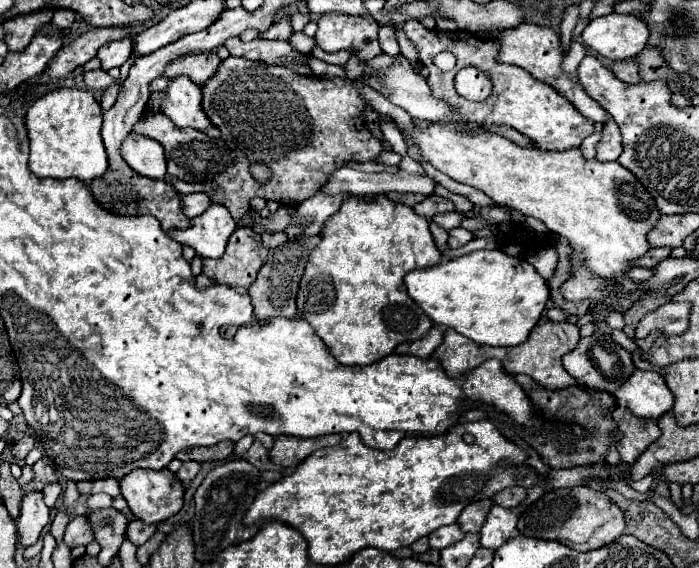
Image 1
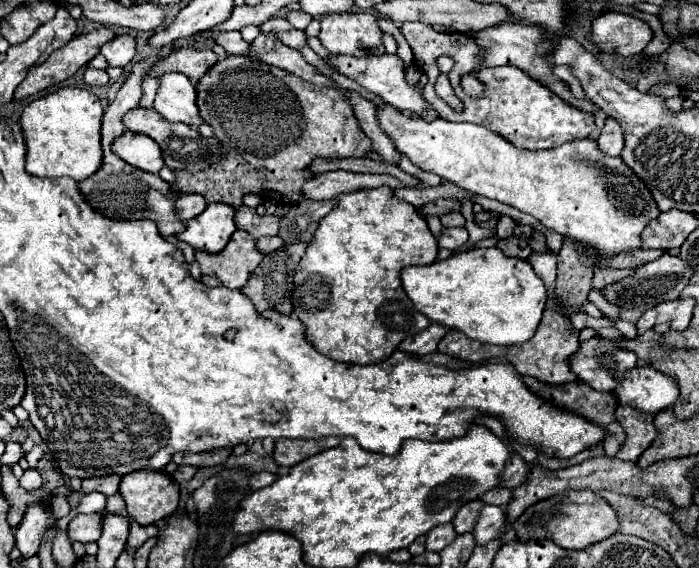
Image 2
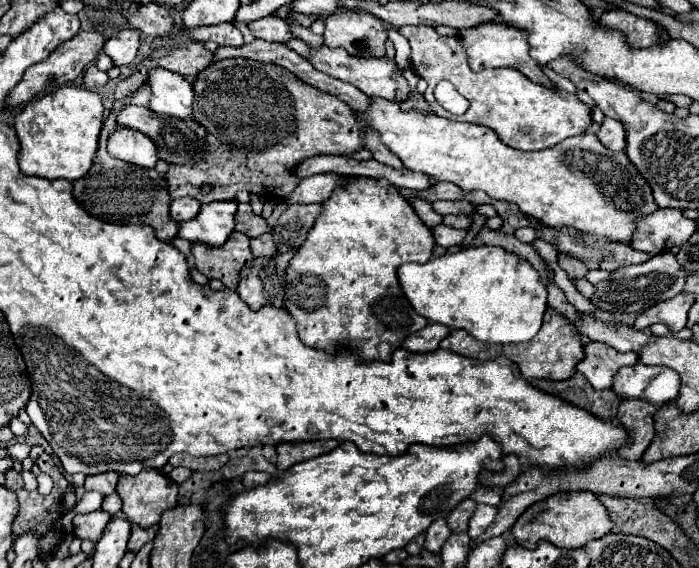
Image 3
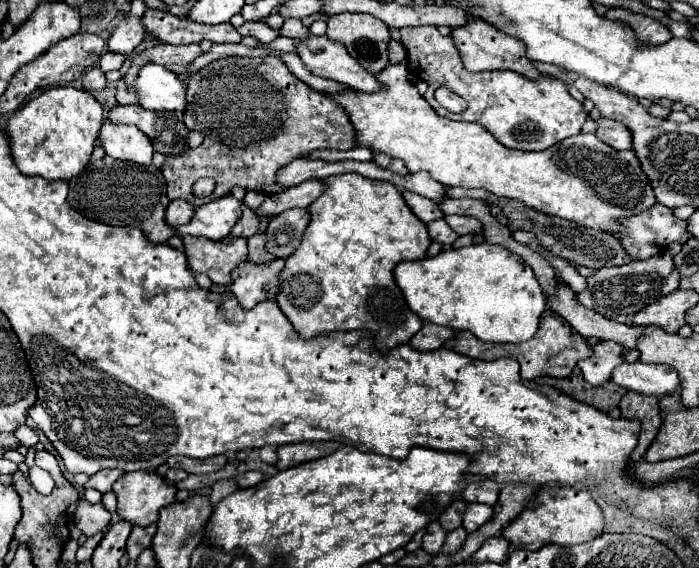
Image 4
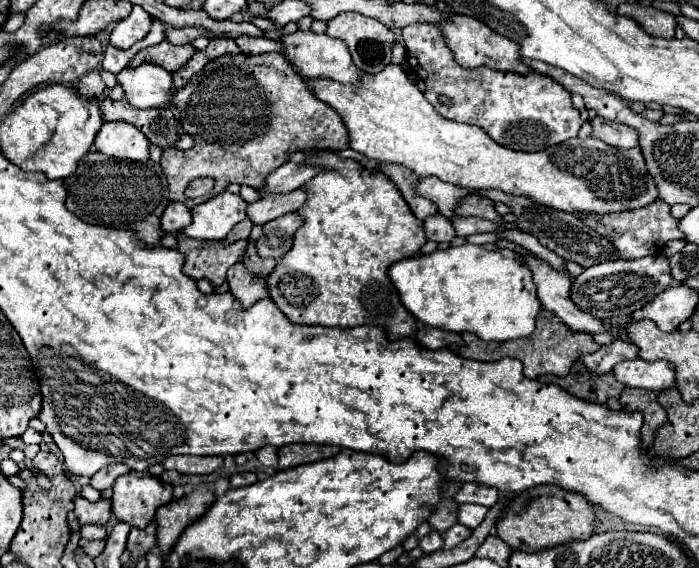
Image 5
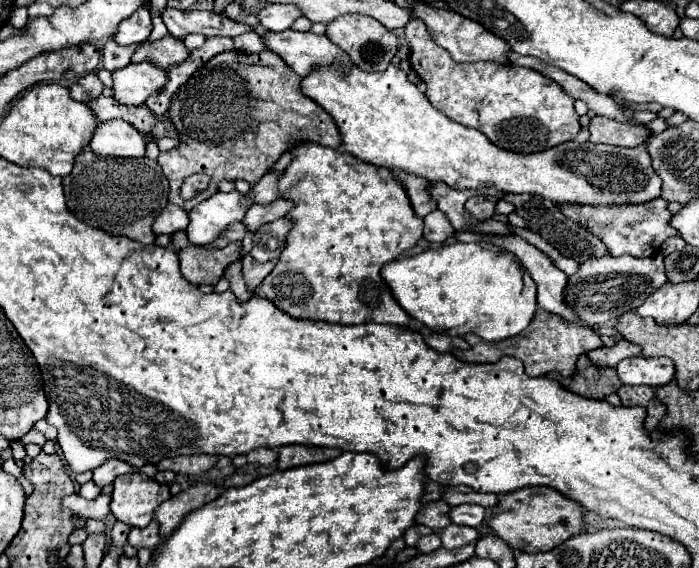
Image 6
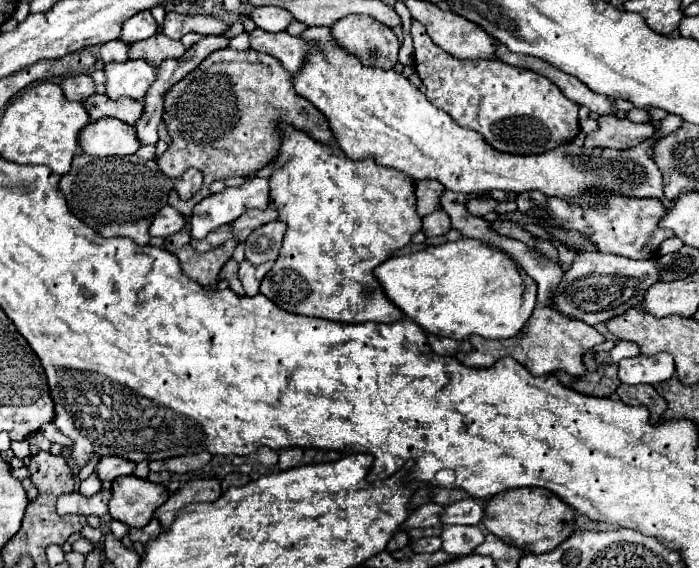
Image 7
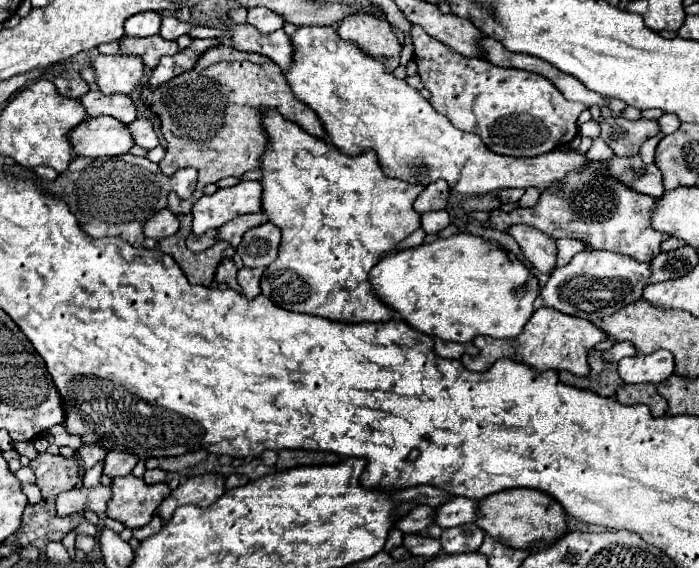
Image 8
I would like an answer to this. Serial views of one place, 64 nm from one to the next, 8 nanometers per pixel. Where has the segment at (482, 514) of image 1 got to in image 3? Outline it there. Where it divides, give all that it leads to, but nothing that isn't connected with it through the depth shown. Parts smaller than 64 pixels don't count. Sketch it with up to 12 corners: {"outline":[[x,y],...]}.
{"outline":[[464,500],[448,516],[452,532],[466,532],[474,500]]}

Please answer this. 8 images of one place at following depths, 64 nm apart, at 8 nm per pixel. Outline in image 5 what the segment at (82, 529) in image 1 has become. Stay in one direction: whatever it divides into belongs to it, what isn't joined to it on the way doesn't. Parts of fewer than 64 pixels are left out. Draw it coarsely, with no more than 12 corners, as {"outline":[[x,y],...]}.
{"outline":[[74,498],[74,514],[84,524],[106,526],[112,510],[108,500]]}

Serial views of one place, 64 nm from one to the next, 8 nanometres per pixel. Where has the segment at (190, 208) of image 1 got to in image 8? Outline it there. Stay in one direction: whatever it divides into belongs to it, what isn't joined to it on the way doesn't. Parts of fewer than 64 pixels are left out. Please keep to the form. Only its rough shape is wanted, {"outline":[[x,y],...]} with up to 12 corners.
{"outline":[[168,208],[146,224],[146,238],[162,240],[180,228],[178,216]]}

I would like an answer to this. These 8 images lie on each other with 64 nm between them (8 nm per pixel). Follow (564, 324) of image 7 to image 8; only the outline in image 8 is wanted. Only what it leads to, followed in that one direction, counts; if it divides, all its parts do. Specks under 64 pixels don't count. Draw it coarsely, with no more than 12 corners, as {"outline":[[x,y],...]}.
{"outline":[[538,308],[520,336],[476,336],[474,372],[498,358],[534,370],[590,372],[586,356],[606,334],[592,322]]}

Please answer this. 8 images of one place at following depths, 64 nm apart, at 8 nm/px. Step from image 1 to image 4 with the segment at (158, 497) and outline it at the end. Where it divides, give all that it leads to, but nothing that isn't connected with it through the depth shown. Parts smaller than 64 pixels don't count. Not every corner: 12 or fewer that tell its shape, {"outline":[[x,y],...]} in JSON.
{"outline":[[146,470],[120,476],[118,514],[154,524],[176,486]]}

